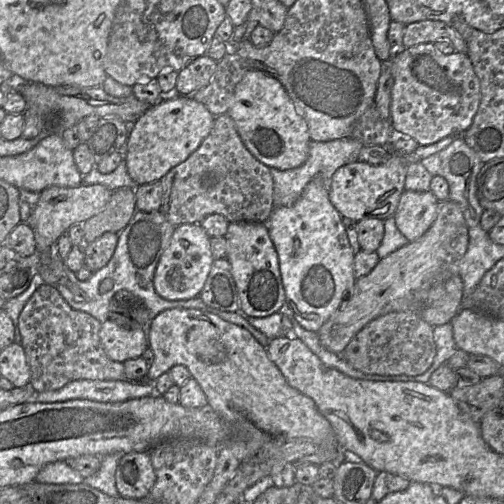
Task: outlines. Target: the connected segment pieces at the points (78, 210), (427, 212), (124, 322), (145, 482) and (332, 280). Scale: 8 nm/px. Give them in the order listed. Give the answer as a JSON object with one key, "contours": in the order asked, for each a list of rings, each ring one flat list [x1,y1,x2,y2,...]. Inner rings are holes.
{"contours":[[[84,183,74,188,51,186,42,190,27,220,34,233,36,253,40,254,55,247,58,238,66,233,70,226,84,223,99,213,109,202,112,192,101,184]],[[404,190,393,214,397,229,413,242,431,226,435,219,439,201,429,191]],[[120,290,112,297,108,319,125,328,143,328,146,332,152,321,144,301,127,290]],[[130,452,118,462,115,483,119,496,145,499,156,481,148,452]],[[315,177,290,207,274,207,266,225,279,260,285,302,307,331,318,332,354,286,354,251,342,216,329,200,328,187]]]}

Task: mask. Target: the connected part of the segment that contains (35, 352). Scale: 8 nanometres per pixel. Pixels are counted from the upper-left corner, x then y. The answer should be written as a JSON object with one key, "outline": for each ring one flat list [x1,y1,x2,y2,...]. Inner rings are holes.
{"outline":[[42,284,26,302,18,318,27,363,30,368,30,385,35,392,57,390,74,380,118,380,129,381,122,362,111,360,103,350,99,331,101,323,91,315,73,310,51,285]]}

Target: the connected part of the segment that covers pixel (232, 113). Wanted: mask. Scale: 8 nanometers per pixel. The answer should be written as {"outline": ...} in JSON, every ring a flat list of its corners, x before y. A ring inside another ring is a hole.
{"outline":[[247,69,234,89,227,114,234,121,244,146,262,164,289,170,306,161,311,140,308,127,276,78,257,69]]}

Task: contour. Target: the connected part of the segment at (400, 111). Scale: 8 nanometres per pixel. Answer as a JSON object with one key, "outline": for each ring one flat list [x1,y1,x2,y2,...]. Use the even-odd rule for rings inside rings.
{"outline":[[433,43,394,49,391,61,390,122,399,133,413,138,418,145,428,145,449,135,462,135,471,125,481,99,480,82,467,54,454,51,442,54]]}

